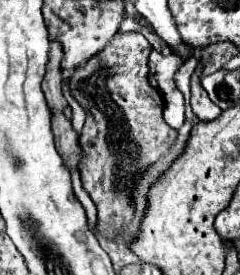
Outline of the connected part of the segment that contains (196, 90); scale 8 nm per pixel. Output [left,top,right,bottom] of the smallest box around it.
[190,62,222,120]

